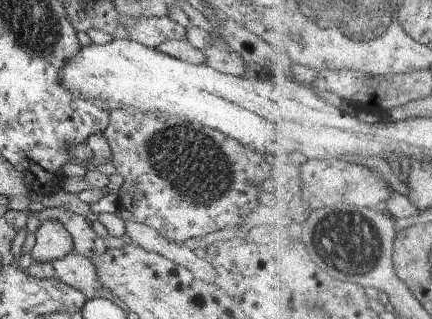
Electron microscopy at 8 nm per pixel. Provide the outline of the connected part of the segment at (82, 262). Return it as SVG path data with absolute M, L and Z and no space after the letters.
M69 252L62 258L50 261L54 276L59 282L78 289L87 300L105 298L110 300L113 294L98 280L94 261L80 253Z

